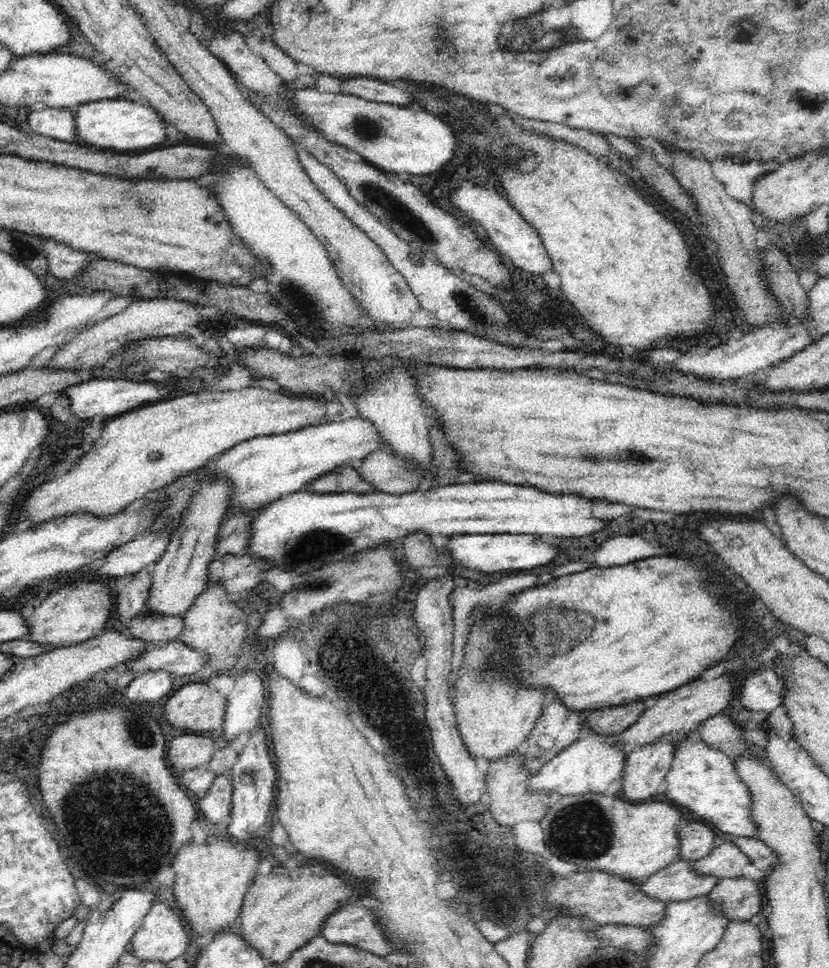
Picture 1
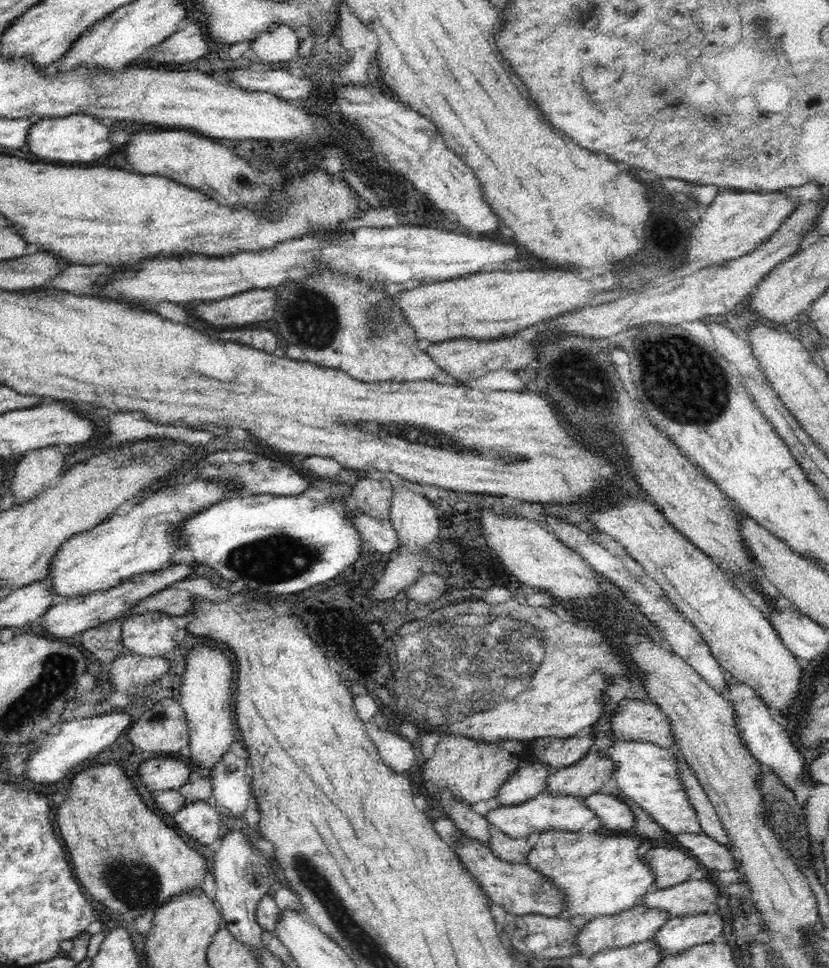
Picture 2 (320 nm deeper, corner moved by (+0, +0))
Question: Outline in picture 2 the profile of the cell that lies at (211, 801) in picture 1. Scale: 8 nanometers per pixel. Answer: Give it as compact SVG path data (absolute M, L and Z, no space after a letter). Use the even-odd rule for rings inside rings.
M206 800L185 804L172 815L171 824L180 830L183 836L191 838L194 842L200 842L204 846L219 840L220 813L212 809Z

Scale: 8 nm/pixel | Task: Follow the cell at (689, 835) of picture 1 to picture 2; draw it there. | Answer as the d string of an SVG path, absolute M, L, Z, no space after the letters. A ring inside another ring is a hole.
M648 846L643 860L655 873L653 888L676 886L698 868L697 859L682 848Z

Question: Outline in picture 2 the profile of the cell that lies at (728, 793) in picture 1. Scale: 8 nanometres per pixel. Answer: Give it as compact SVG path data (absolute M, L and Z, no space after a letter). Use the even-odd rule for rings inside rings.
M612 735L610 745L601 750L614 760L616 774L612 785L618 789L621 796L631 804L646 810L651 819L668 833L702 833L696 811L690 806L688 796L678 783L677 760L682 759L678 748L662 748L650 741L627 741Z

